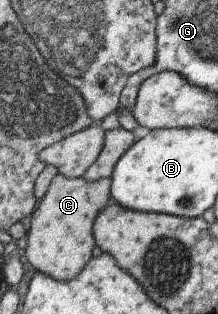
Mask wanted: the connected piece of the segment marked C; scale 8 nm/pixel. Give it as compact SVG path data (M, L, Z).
M58 173L53 178L46 196L41 202L38 202L32 218L27 250L29 264L35 268L35 272L53 276L58 282L70 282L79 277L93 257L93 248L97 246L93 232L94 223L111 201L110 178L101 178L99 181L90 182L84 177L69 179Z

